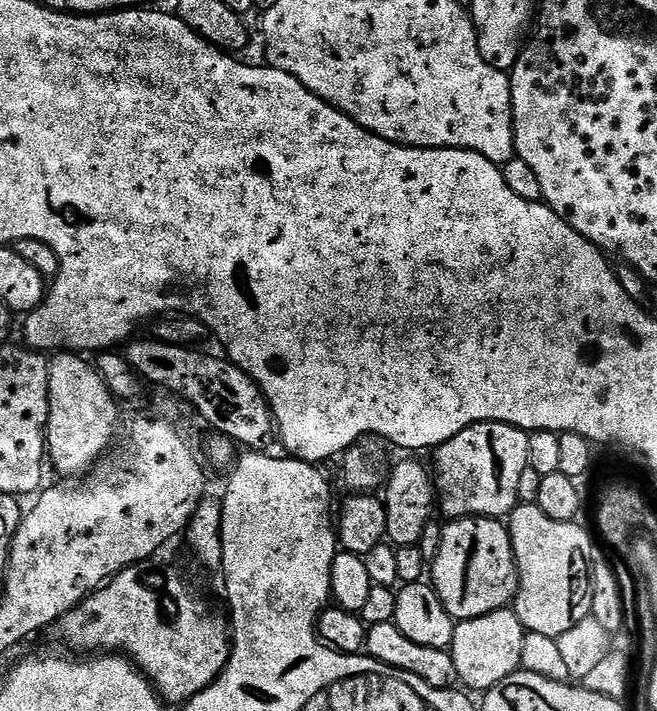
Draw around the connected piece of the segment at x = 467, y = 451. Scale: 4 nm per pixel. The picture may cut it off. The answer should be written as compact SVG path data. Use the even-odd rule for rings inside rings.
M487 420L472 424L454 438L435 449L434 500L440 512L449 521L463 516L490 516L504 518L518 503L518 481L522 470L528 468L528 432Z

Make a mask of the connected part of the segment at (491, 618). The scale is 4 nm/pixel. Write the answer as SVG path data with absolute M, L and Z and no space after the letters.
M511 607L499 608L498 611L486 614L482 618L459 621L454 630L450 649L456 667L457 681L465 689L483 694L498 682L502 682L502 678L521 671L525 635L522 622Z

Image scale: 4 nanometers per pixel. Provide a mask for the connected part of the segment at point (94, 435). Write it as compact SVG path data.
M64 350L53 355L48 365L46 456L64 478L80 478L93 471L120 424L121 405L95 367L84 360L83 355Z

